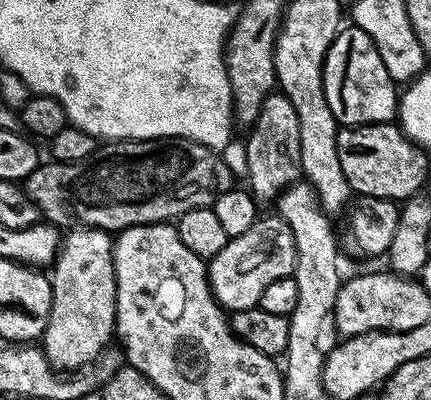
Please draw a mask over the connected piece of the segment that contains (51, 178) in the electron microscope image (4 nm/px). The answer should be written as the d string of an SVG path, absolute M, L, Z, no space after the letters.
M114 141L101 144L96 152L78 163L53 160L42 163L22 184L25 193L38 207L41 218L49 225L119 231L139 225L168 223L191 209L211 207L218 195L222 195L234 185L232 173L220 157L223 156L217 150L207 149L197 141Z

